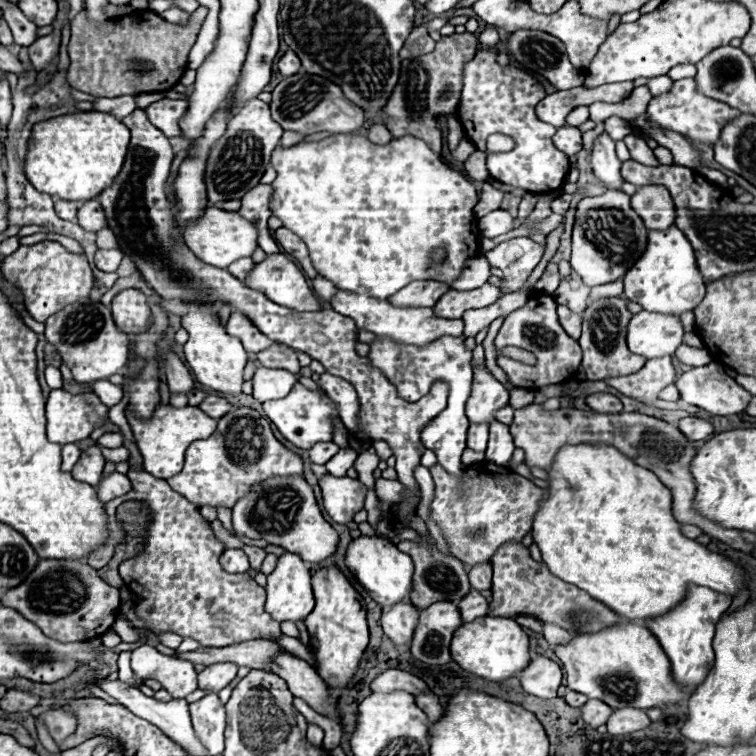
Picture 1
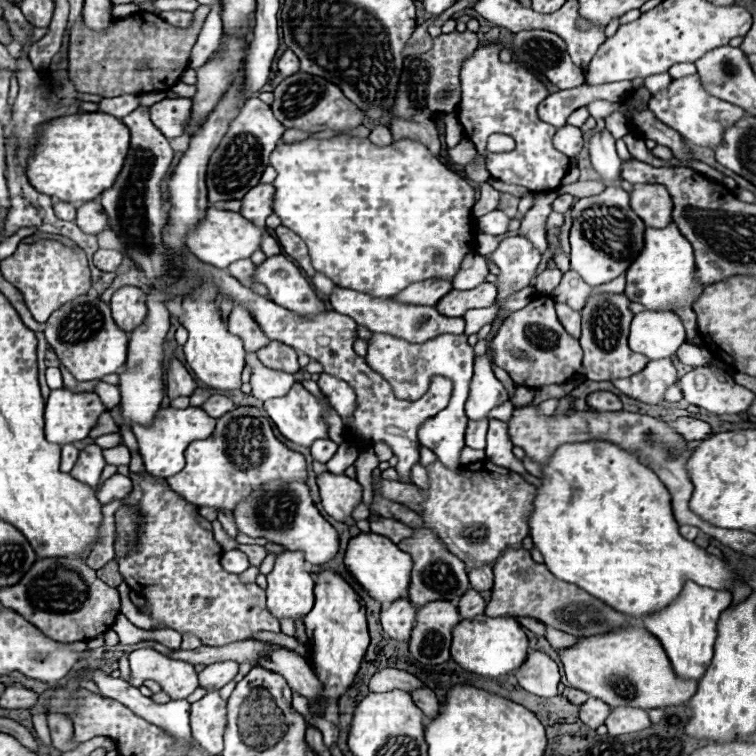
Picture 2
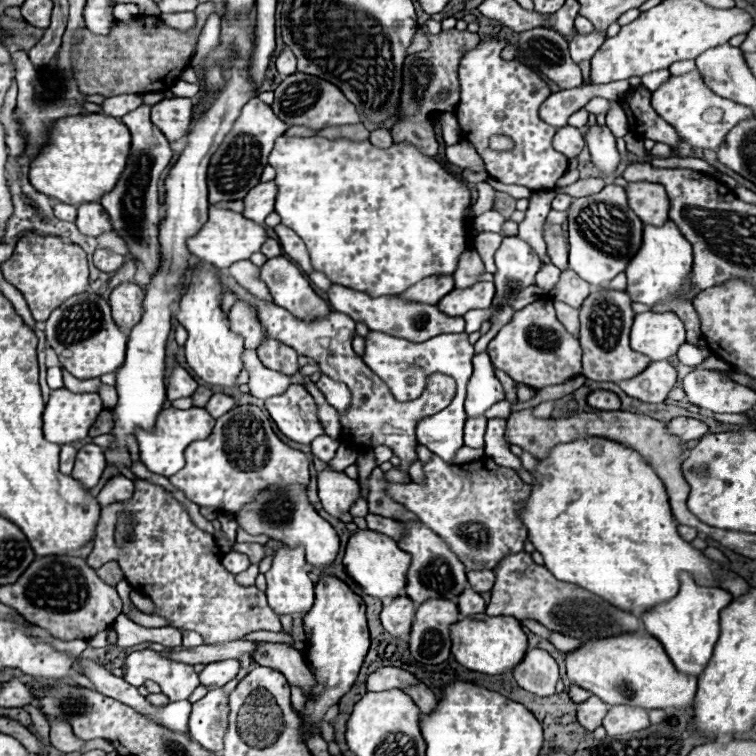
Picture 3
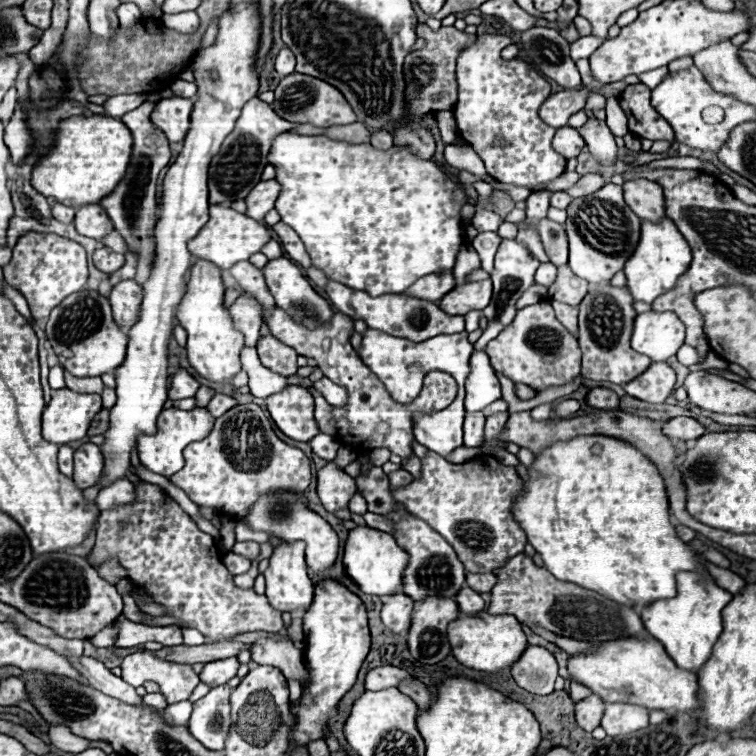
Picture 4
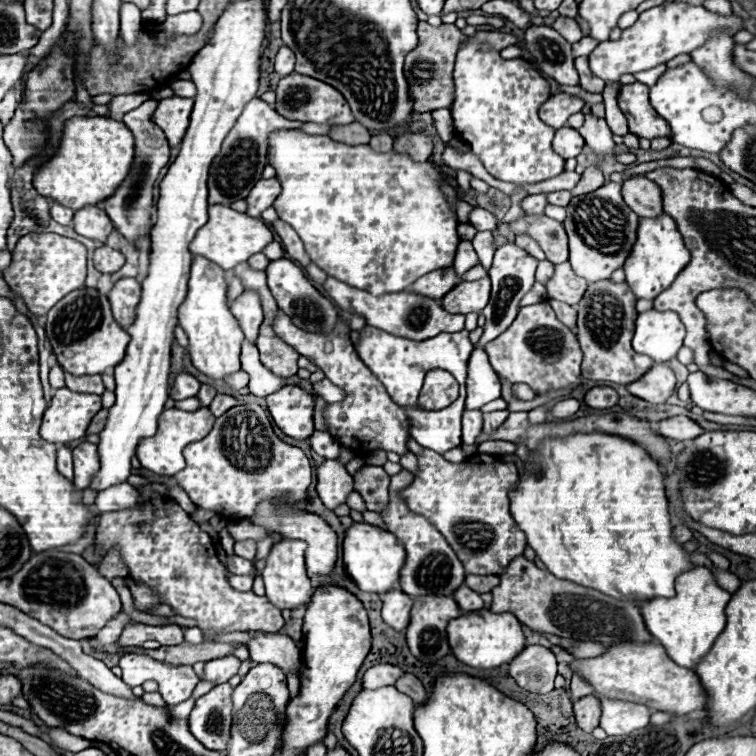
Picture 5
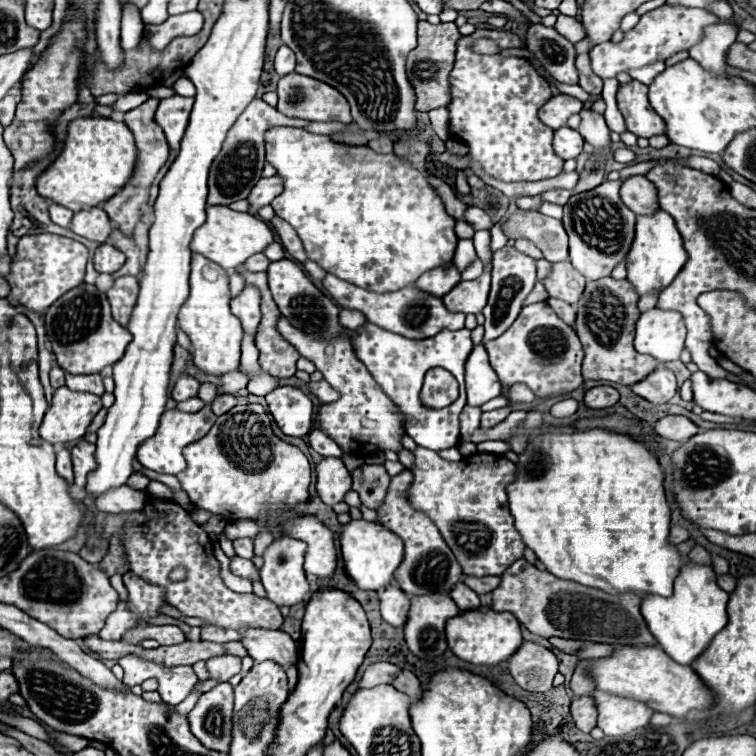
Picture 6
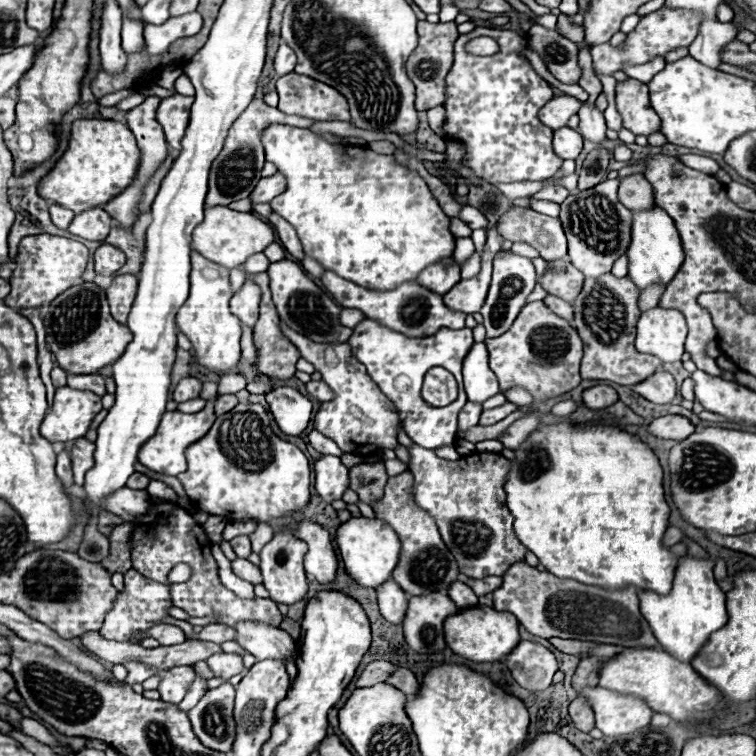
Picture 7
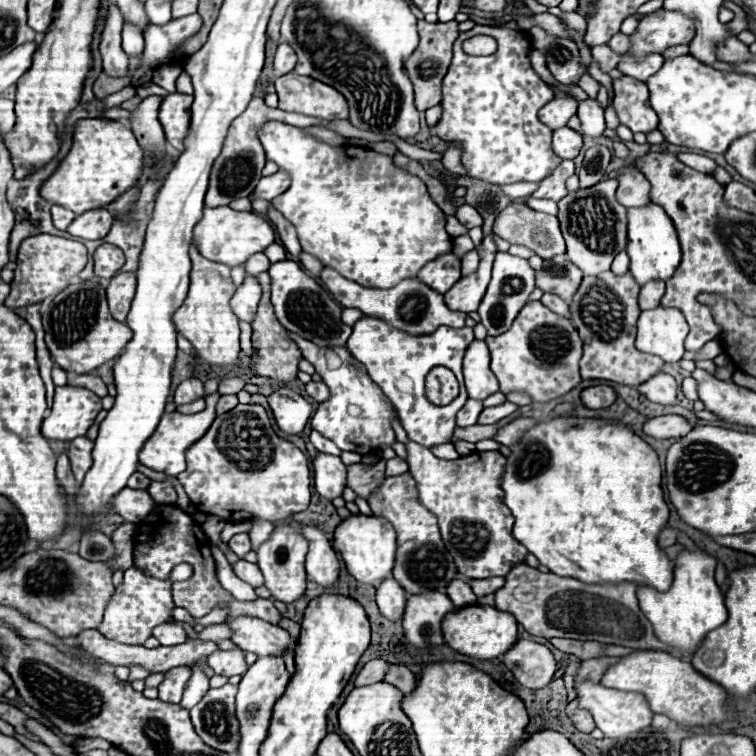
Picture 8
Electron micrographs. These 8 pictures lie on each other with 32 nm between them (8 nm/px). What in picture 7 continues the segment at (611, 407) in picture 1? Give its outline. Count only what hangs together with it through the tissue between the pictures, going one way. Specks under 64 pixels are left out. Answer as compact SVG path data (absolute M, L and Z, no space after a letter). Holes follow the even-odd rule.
M594 386L594 388L584 390L582 400L584 400L584 404L586 404L588 408L598 410L598 408L608 408L608 406L612 406L612 404L618 400L618 394L616 394L616 390L610 388L610 386Z

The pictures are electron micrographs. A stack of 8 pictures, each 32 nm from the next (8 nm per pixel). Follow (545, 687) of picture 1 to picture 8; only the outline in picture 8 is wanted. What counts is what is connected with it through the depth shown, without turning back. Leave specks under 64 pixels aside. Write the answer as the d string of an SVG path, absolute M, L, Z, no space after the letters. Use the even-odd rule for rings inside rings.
M518 638L516 646L504 654L506 668L516 676L524 688L544 688L556 672L556 660L552 652L538 642Z

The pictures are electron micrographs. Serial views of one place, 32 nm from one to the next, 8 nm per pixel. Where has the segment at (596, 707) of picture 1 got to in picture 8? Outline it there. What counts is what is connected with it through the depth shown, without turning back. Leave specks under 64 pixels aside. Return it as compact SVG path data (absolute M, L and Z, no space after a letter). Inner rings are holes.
M572 700L572 702L566 706L566 714L572 718L574 726L576 726L580 732L588 732L588 734L590 734L590 732L596 728L596 726L594 726L594 720L592 720L592 714L578 708L578 700Z

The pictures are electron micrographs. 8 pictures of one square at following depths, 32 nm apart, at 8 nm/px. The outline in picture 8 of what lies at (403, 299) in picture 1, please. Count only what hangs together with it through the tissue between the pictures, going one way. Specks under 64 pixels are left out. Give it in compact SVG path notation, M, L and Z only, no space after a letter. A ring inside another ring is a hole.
M442 254L436 262L428 262L428 266L420 270L418 278L432 290L444 294L460 280L460 268L460 260L454 254Z

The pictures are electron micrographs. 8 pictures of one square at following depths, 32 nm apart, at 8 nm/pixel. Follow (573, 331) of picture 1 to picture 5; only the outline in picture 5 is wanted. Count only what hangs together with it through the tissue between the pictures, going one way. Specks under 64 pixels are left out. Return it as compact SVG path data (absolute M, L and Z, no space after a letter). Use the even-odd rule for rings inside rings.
M548 300L550 302L550 306L554 308L554 312L556 312L556 316L570 328L570 330L574 330L576 332L576 308L574 306L568 306L568 304L564 304L564 302L556 302L556 300Z

